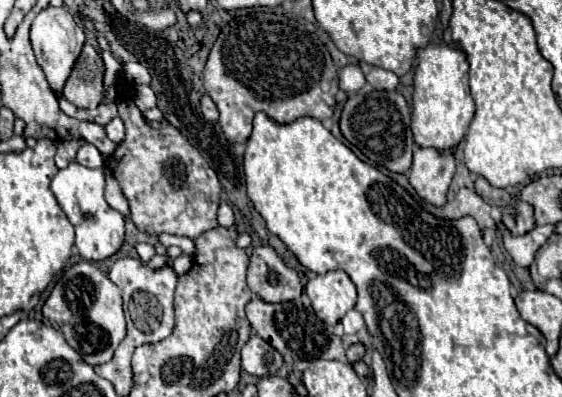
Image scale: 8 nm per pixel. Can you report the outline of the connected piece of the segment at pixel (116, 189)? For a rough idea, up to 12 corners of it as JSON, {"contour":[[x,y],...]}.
{"contour":[[106,166],[106,202],[128,216],[128,202]]}

